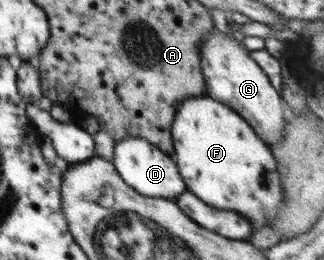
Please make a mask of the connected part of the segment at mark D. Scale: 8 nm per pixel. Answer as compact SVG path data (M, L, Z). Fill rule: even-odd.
M129 136L118 139L115 143L112 162L122 180L142 196L174 201L179 194L187 191L187 186L179 173L174 157L162 152L156 148L156 145L143 138Z

